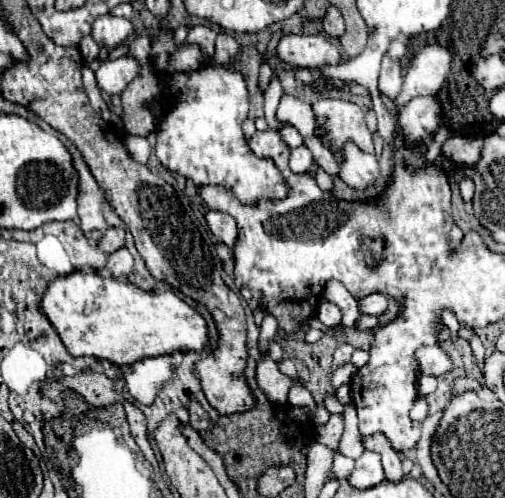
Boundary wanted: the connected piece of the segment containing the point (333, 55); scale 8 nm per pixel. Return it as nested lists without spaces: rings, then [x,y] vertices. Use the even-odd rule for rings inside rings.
[[[285,34],[275,54],[279,60],[299,66],[299,68],[319,68],[325,64],[341,64],[341,54],[333,42],[325,36],[305,36],[305,34]]]

